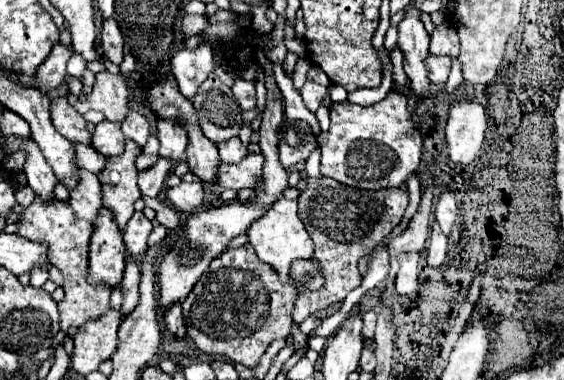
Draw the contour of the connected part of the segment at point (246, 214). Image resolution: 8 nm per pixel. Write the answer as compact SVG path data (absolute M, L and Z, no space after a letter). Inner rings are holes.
M267 92L267 104L265 104L261 128L259 128L259 134L261 134L259 146L261 146L261 152L265 156L263 182L255 188L255 198L251 202L247 202L247 204L231 202L231 204L221 206L221 208L207 208L207 210L193 214L187 220L183 236L175 240L173 248L165 250L163 260L159 264L159 286L161 286L161 308L163 310L179 300L185 300L187 294L191 292L191 288L195 286L195 282L199 280L199 276L207 270L211 260L227 248L231 238L245 234L249 230L249 226L257 218L261 218L265 214L265 210L277 200L277 196L281 196L283 190L287 188L287 172L283 170L283 166L279 166L279 154L275 150L275 142L277 142L275 134L277 134L281 120L283 120L283 102L275 92Z

